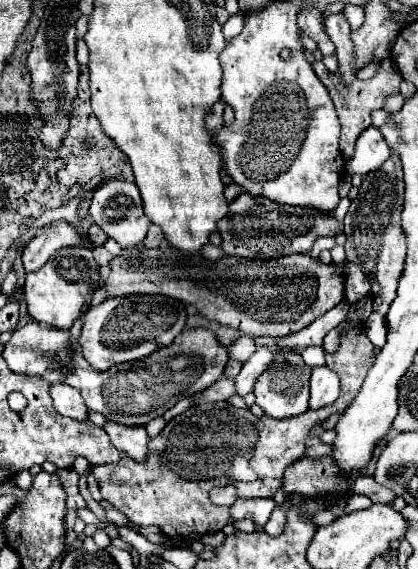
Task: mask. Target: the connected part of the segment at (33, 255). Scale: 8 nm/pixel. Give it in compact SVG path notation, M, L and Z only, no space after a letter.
M55 221L51 225L45 225L37 229L35 237L25 245L23 249L23 267L27 273L41 269L53 255L55 251L63 247L93 247L89 235L81 235L75 225L69 221Z

